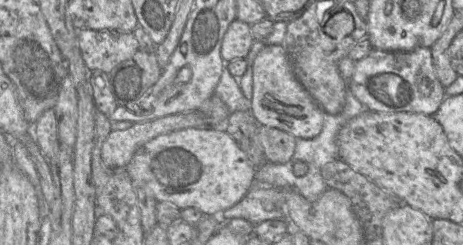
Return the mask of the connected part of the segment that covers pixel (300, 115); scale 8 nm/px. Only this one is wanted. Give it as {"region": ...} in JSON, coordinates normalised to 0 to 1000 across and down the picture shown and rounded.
{"region":[[[611,184],[572,188],[549,245],[540,457],[564,514],[598,522],[654,567],[676,567],[691,547],[704,461],[637,310]]]}

